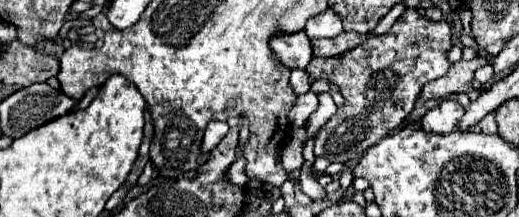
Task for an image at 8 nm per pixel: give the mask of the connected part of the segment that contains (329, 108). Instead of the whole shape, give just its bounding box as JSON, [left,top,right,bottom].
[304,93,337,142]

